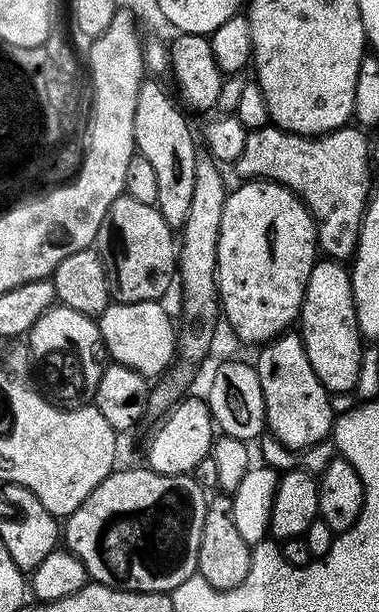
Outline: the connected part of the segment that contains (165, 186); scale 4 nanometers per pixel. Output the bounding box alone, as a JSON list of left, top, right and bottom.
[134,80,198,228]

